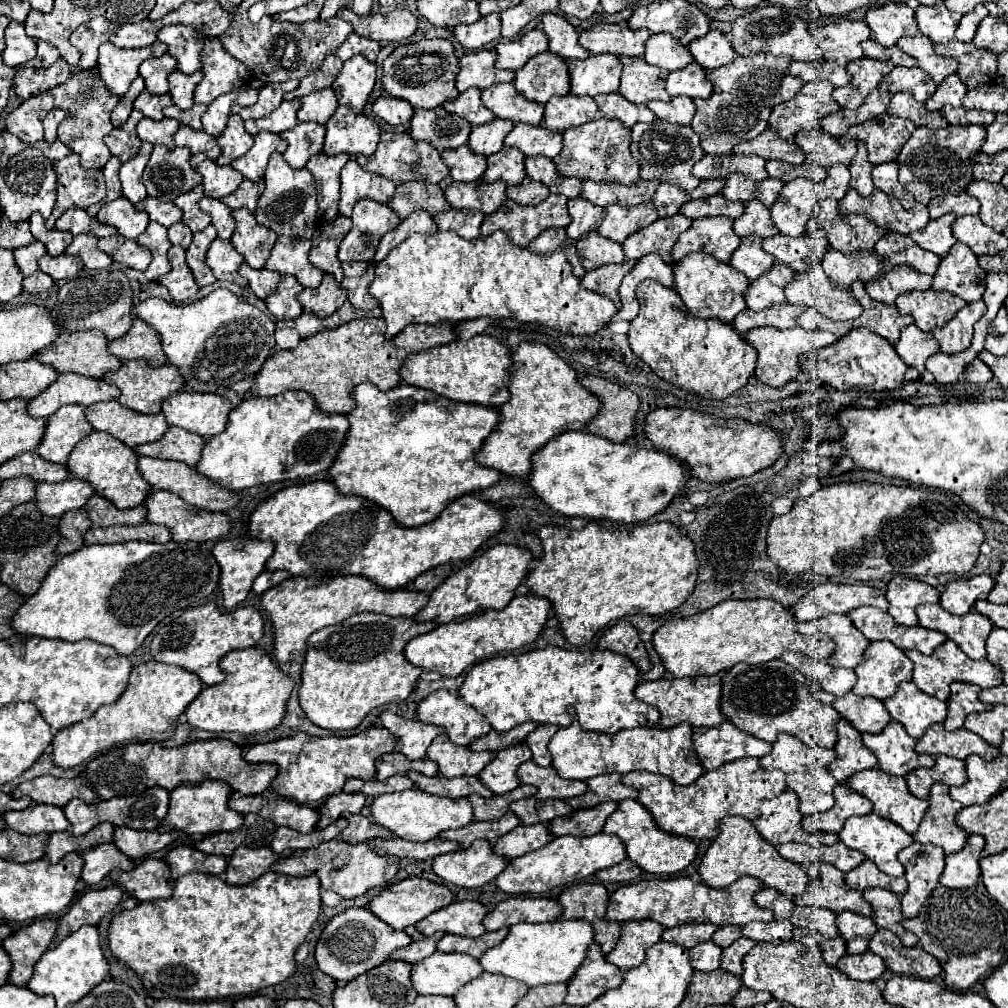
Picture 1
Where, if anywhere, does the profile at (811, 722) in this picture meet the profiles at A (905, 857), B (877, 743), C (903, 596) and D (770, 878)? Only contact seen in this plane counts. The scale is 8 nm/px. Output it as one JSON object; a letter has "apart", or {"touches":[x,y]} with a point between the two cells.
{"A":"apart","B":"apart","C":"apart","D":"apart"}

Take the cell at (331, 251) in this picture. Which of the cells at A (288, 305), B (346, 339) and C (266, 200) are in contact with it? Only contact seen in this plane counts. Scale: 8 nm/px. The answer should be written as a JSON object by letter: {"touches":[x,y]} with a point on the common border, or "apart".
{"A":"apart","B":"apart","C":{"touches":[313,231]}}

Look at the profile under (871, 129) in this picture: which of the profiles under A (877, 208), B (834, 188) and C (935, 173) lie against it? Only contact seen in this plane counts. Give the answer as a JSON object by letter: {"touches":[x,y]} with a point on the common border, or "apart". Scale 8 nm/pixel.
{"A":"apart","B":"apart","C":{"touches":[905,143]}}

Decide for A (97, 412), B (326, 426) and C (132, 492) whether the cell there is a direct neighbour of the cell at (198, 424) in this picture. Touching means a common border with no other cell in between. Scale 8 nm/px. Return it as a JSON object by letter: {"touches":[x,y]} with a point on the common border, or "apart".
{"A":{"touches":[165,418]},"B":{"touches":[225,425]},"C":"apart"}

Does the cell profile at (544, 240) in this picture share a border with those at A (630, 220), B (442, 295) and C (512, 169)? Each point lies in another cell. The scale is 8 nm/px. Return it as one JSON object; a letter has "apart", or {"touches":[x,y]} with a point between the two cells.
{"A":"apart","B":{"touches":[563,254]},"C":"apart"}

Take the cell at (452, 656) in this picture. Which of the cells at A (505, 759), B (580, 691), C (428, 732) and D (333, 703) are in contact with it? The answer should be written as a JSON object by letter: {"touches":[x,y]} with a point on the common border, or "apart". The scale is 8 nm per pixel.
{"A":"apart","B":{"touches":[483,659]},"C":"apart","D":{"touches":[408,642]}}

